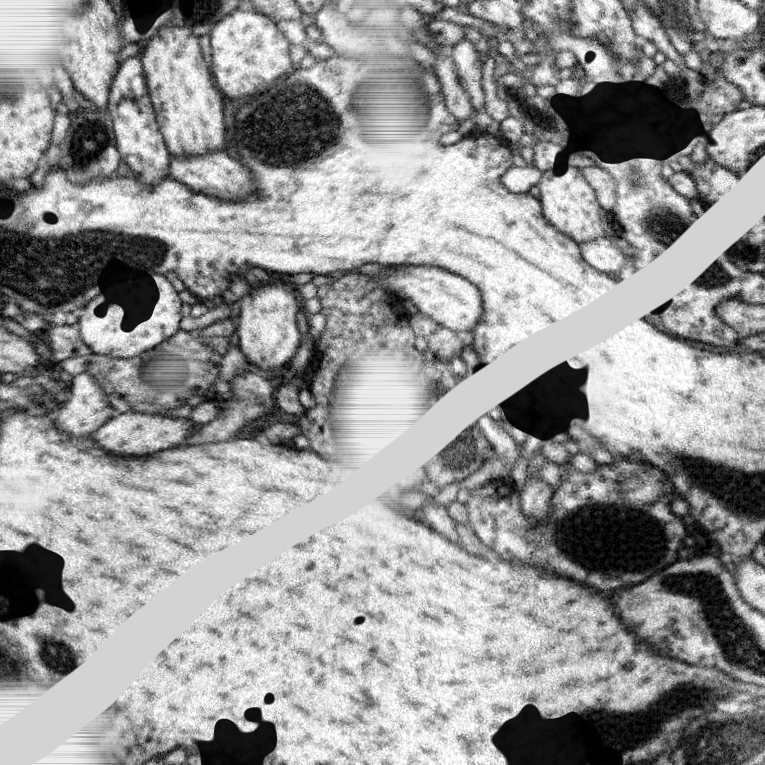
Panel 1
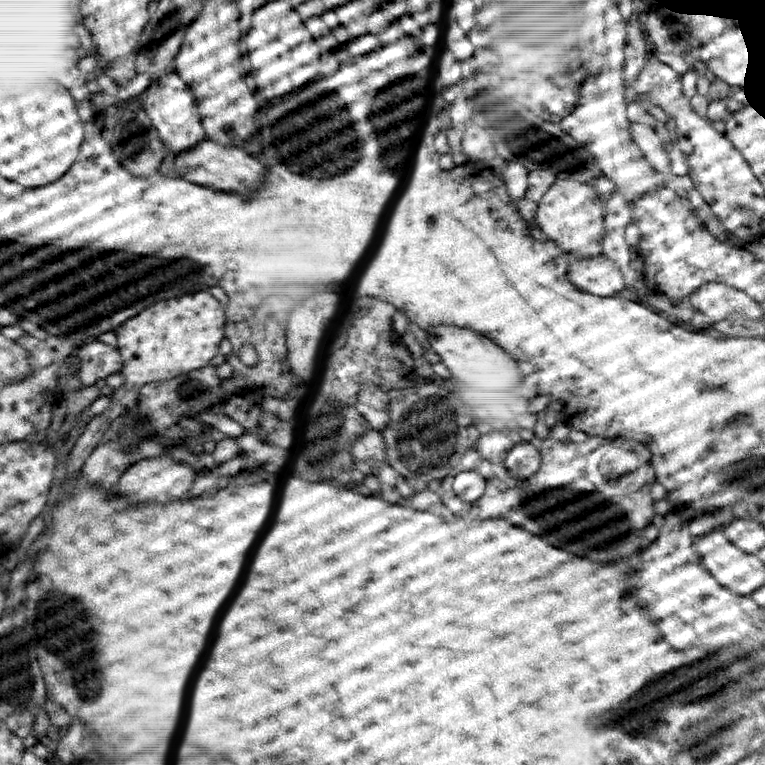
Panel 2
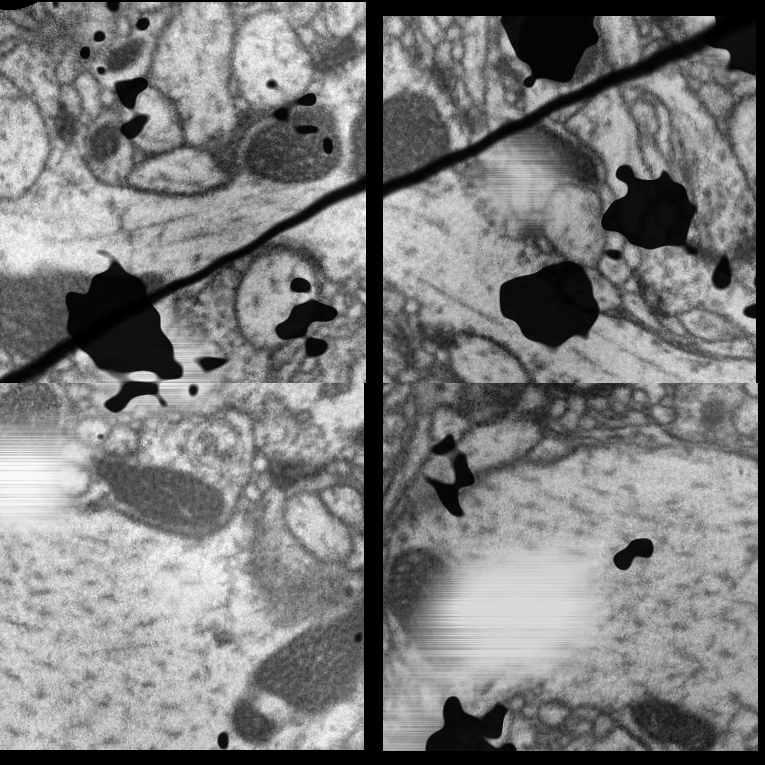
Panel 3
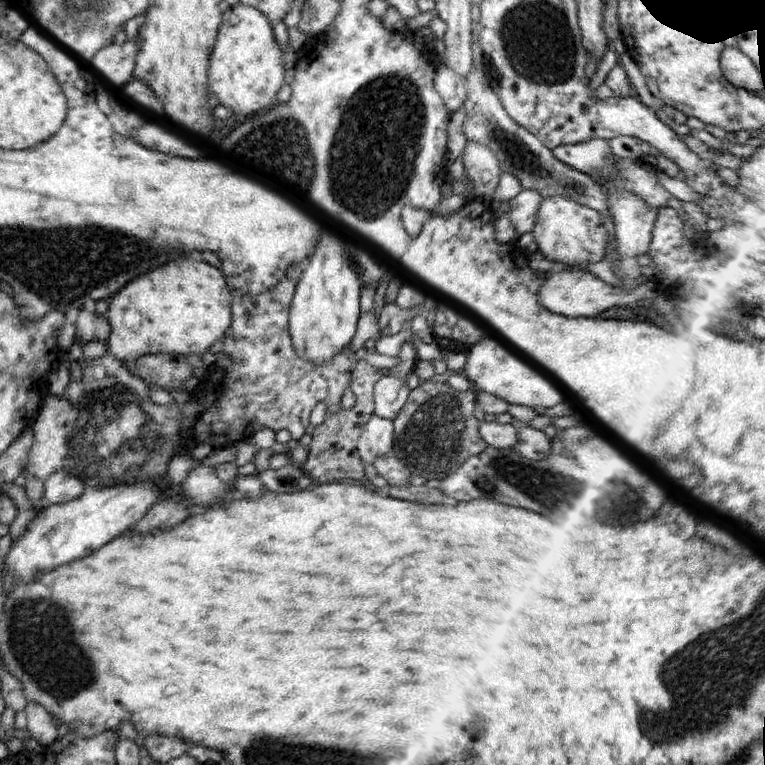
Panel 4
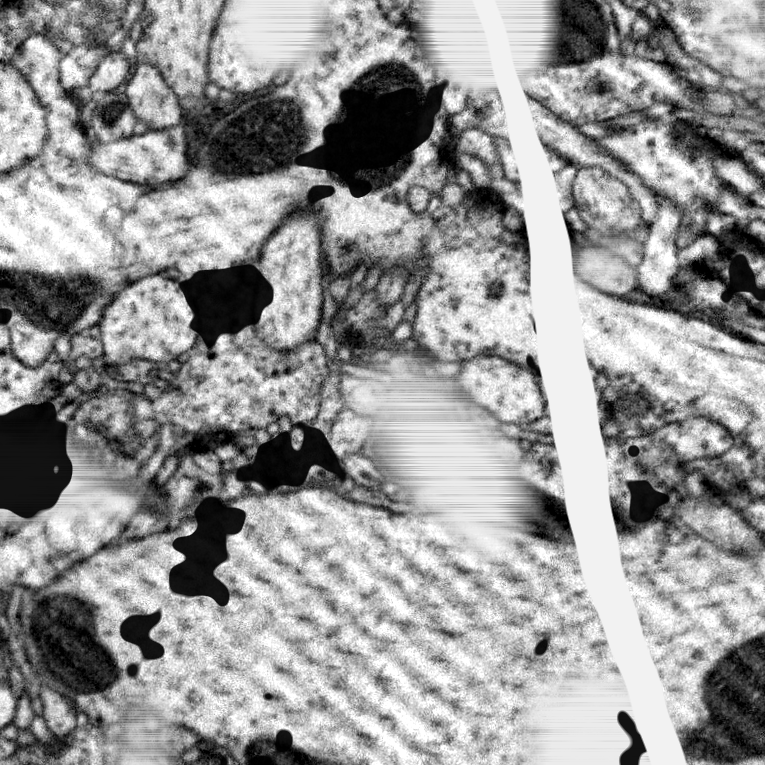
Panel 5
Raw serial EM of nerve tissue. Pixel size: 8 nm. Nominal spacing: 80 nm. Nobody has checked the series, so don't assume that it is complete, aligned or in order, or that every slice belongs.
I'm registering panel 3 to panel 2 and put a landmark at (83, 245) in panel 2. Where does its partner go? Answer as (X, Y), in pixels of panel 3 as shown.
(51, 266)

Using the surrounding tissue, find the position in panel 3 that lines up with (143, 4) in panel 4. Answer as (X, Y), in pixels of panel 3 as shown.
(149, 6)

